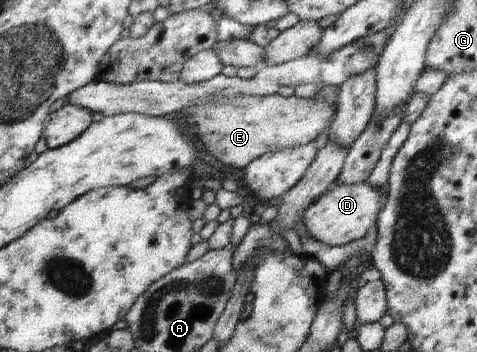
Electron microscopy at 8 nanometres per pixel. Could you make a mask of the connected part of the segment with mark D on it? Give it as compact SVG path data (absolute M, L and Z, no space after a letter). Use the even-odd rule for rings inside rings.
M337 182L305 210L302 220L307 234L314 240L330 246L344 246L368 234L372 225L377 224L379 212L384 208L385 202L386 193L372 188L367 182L353 185Z

